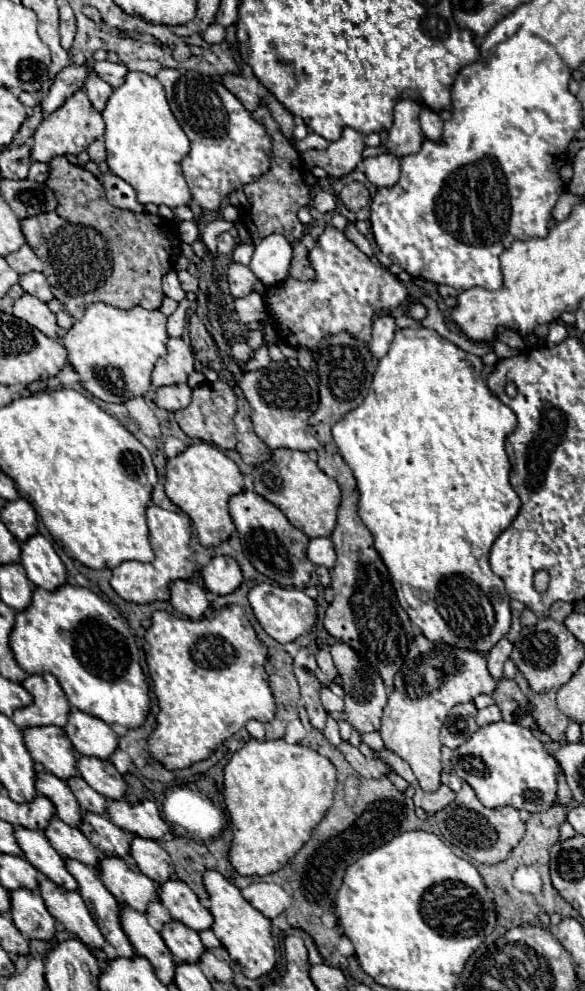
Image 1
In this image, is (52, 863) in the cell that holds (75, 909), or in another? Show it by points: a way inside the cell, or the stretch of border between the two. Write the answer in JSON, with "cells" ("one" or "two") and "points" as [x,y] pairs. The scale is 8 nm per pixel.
{"cells":"two","points":[[40,876],[49,878],[49,880],[52,880],[53,882],[55,882],[55,884],[58,884],[59,886],[66,888],[67,890],[78,891]]}

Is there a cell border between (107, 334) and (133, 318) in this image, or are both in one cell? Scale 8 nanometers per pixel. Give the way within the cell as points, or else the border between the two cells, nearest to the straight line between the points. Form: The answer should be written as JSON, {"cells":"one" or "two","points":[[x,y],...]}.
{"cells":"one","points":[[120,323]]}

